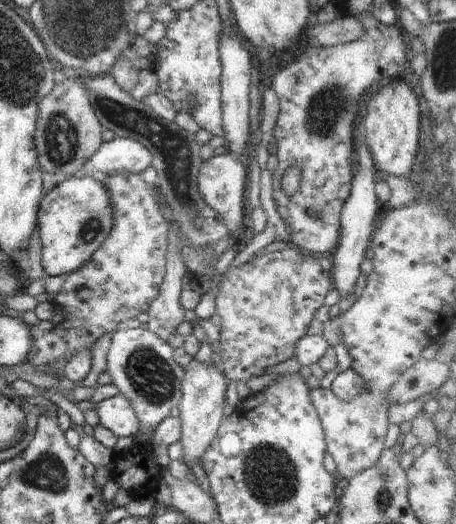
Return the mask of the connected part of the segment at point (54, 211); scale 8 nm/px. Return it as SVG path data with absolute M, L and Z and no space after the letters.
M100 178L60 179L52 191L45 194L38 206L36 227L41 236L41 267L49 276L77 271L91 260L93 253L105 242L113 227L113 207L109 191Z

